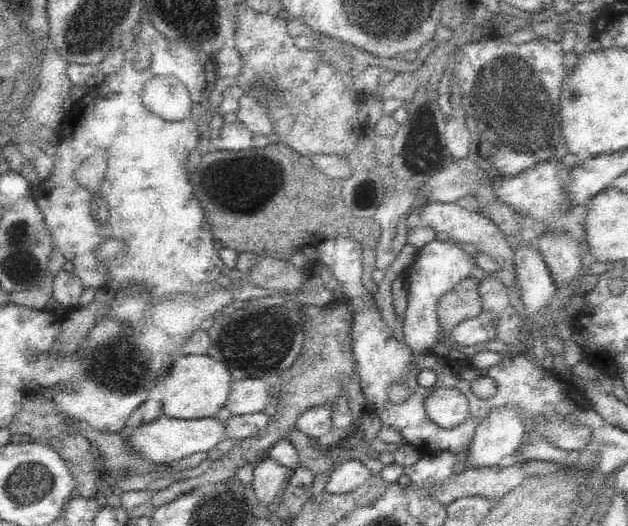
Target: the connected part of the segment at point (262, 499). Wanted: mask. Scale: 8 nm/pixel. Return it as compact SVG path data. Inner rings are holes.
M270 456L257 463L253 472L253 482L250 486L254 505L267 510L275 496L286 484L289 472L289 468L282 466Z

